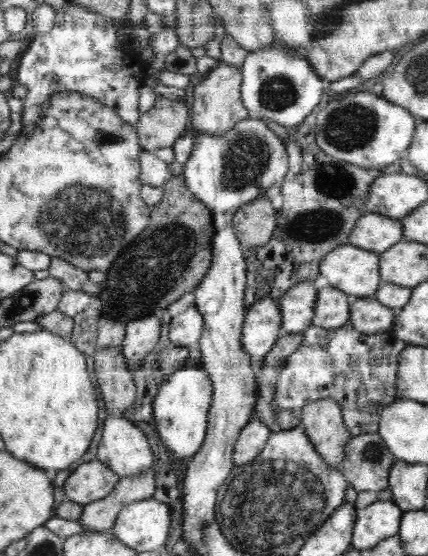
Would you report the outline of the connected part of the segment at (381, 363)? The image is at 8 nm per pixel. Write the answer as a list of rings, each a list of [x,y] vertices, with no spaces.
[[[350,322],[334,330],[313,325],[304,329],[301,347],[291,353],[279,374],[273,410],[302,410],[309,402],[331,398],[340,403],[349,434],[378,433],[383,409],[398,397],[398,357],[408,346],[392,329],[388,331],[369,335],[357,331]]]

